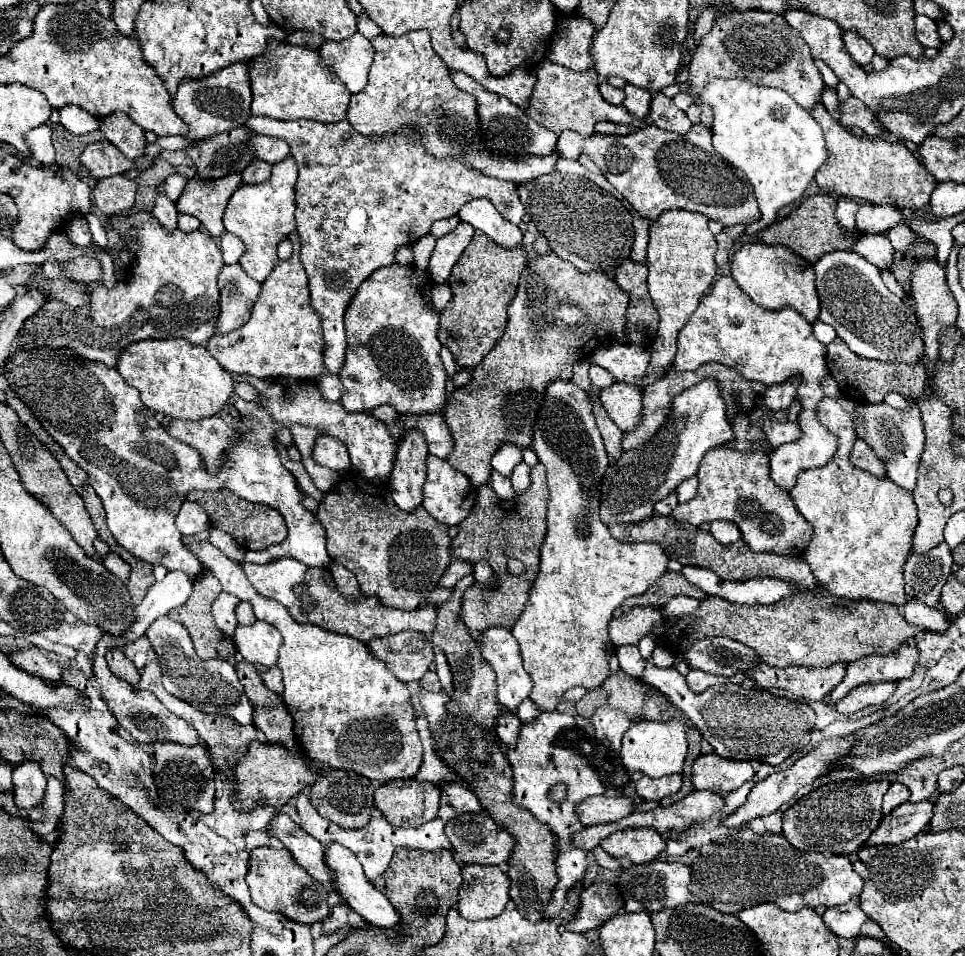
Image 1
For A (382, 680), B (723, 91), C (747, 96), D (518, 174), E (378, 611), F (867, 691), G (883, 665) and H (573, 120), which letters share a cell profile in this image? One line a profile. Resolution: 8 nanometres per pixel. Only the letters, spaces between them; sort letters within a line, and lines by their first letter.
A
B C
D
E
F
G
H

